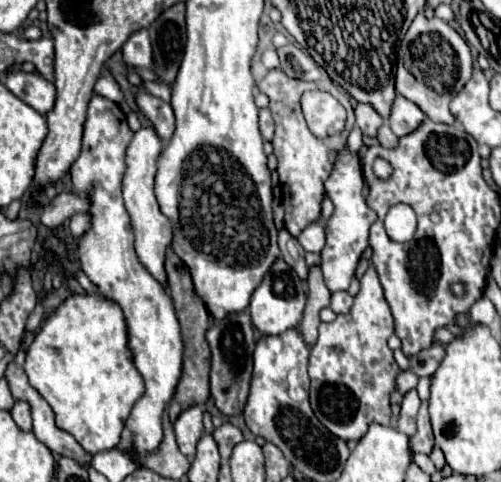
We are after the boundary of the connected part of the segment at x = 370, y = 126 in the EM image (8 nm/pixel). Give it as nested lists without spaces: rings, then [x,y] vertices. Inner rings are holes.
[[[358,104],[354,108],[356,112],[356,126],[362,130],[364,136],[376,136],[378,128],[384,124],[384,120],[370,108],[370,104]]]

